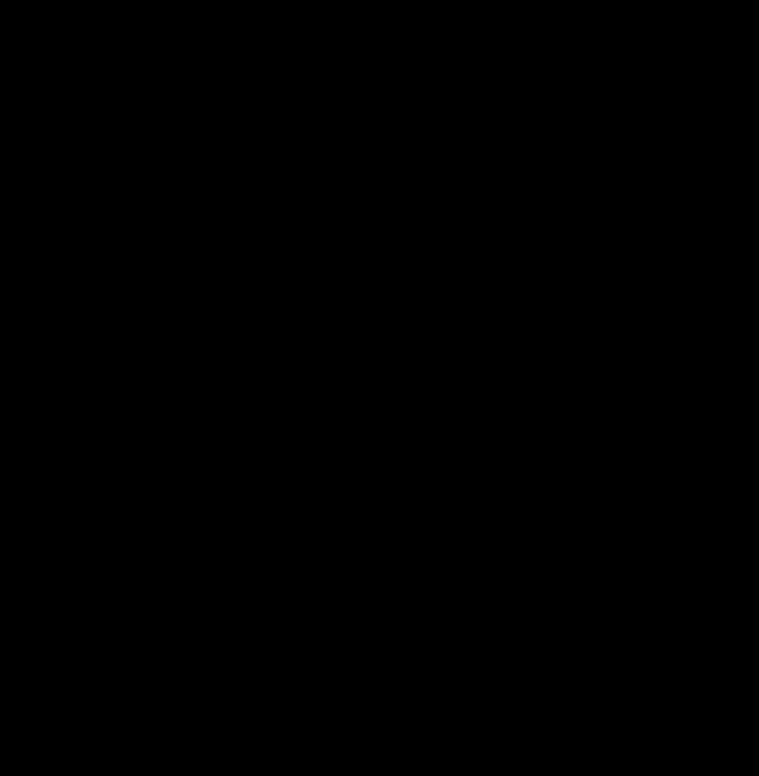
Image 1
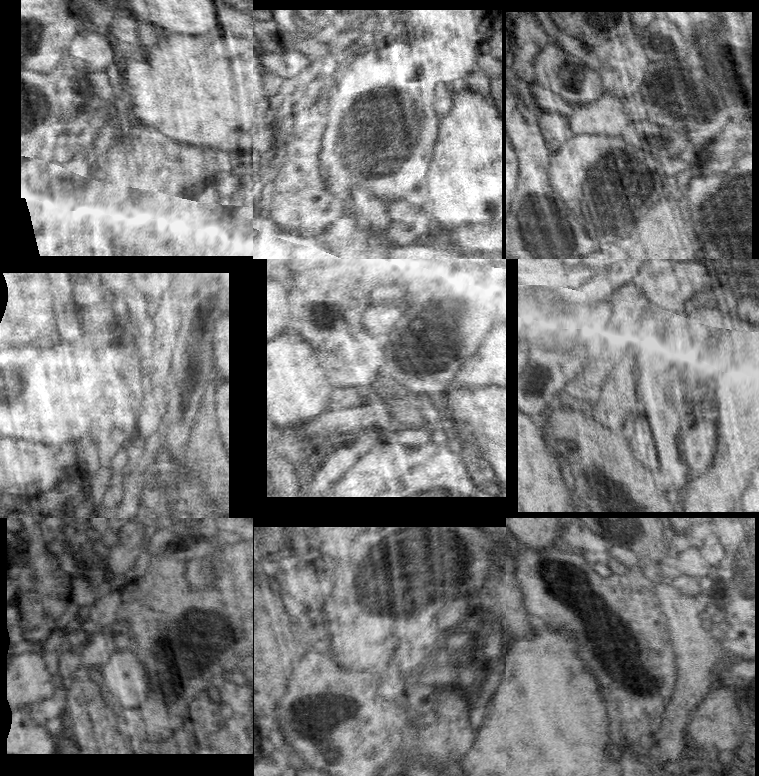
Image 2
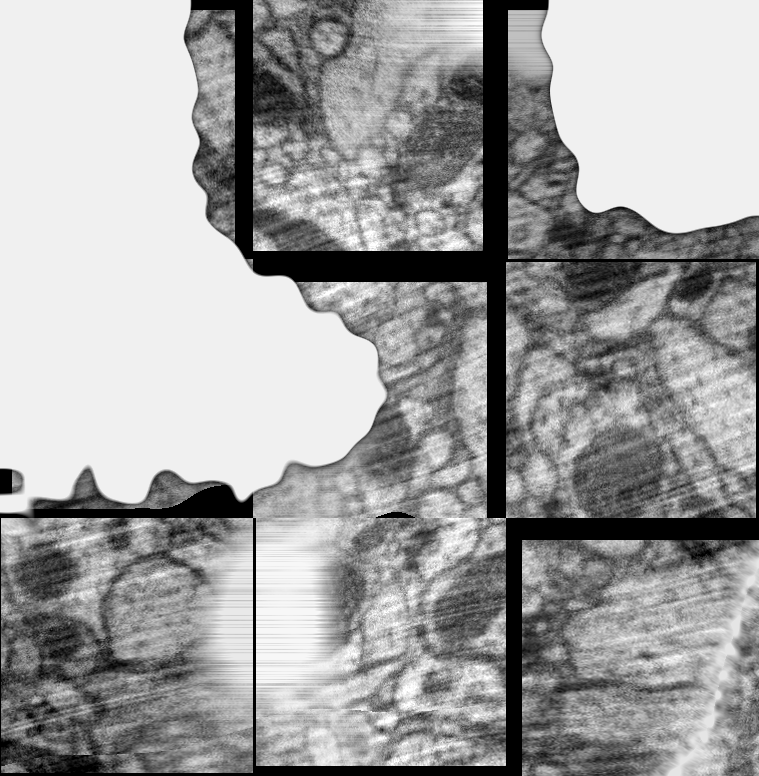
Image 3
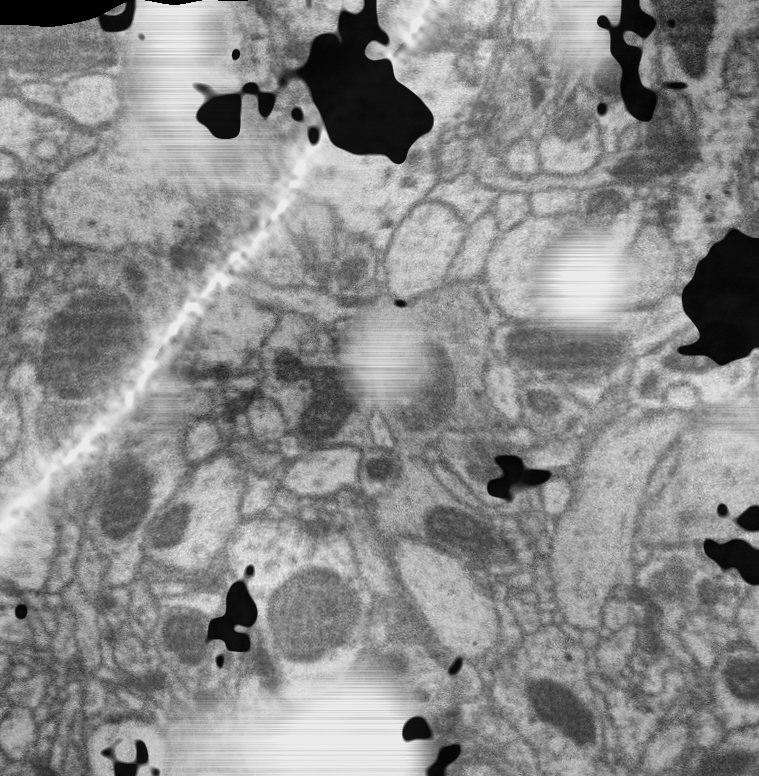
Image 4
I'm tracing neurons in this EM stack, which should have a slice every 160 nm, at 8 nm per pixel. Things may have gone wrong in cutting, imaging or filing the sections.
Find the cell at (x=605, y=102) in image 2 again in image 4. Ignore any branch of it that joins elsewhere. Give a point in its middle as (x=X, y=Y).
(x=551, y=202)

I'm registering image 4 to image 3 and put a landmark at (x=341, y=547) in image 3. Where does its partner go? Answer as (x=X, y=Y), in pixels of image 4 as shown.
(x=592, y=200)

